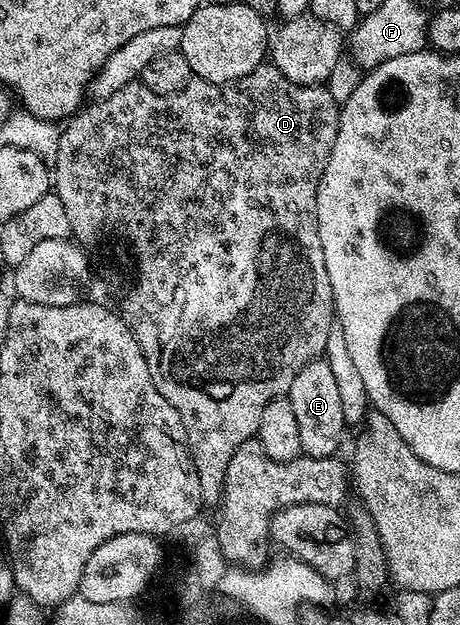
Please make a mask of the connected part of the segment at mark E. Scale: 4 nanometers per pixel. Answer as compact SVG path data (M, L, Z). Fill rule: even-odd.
M316 359L304 365L297 379L293 379L289 400L293 416L297 418L303 453L308 457L336 456L343 441L343 429L348 428L348 423L341 411L341 398L327 360Z

